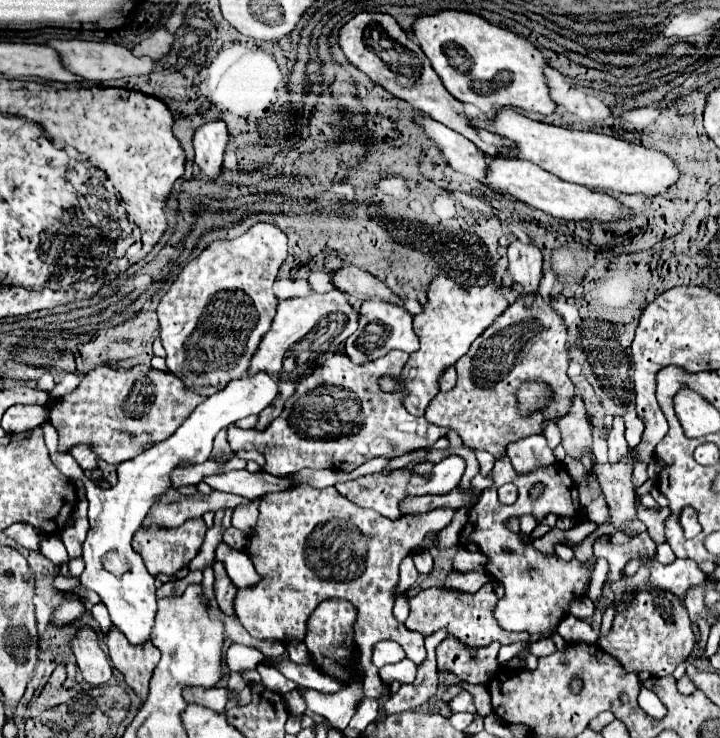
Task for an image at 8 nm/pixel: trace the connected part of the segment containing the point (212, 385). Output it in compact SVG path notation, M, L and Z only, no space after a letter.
M258 222L238 238L214 240L182 268L178 278L170 284L170 290L158 304L160 338L166 350L166 366L170 372L180 374L188 388L200 392L202 396L212 396L224 388L228 380L242 376L248 370L250 360L276 314L278 298L274 296L272 282L276 280L278 268L286 258L286 250L286 234L282 234L282 230L276 232L274 226Z

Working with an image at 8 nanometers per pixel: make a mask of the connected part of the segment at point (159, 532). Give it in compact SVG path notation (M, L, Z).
M190 518L186 520L182 526L178 528L140 528L136 532L136 536L132 538L132 548L142 554L144 564L148 568L148 572L152 576L156 574L168 574L174 576L176 572L180 572L184 566L188 566L192 562L192 558L200 552L200 546L204 542L208 526L204 524L202 518Z

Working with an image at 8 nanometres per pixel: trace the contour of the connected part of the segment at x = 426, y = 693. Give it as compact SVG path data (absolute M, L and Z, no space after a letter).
M438 630L438 632L434 632L432 636L426 638L428 656L426 656L424 664L418 666L416 680L412 684L400 686L400 690L384 702L386 714L394 714L394 712L400 712L400 710L414 710L414 708L422 706L424 702L428 702L432 696L436 696L436 690L438 690L436 646L446 638L446 634L448 634L446 630Z

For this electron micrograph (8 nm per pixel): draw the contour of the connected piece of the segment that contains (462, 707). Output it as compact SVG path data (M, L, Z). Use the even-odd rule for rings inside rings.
M463 690L458 696L454 696L450 700L450 708L452 708L452 712L476 712L474 698L466 690Z

